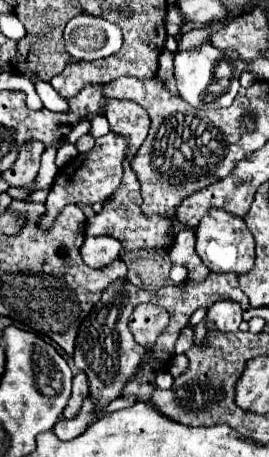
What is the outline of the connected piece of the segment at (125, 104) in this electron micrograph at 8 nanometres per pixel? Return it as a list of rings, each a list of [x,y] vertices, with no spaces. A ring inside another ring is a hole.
[[[111,99],[105,105],[105,117],[111,125],[111,131],[127,137],[129,141],[129,159],[137,153],[141,143],[147,137],[149,131],[149,115],[145,109],[141,109],[139,103],[133,103],[131,99]]]

